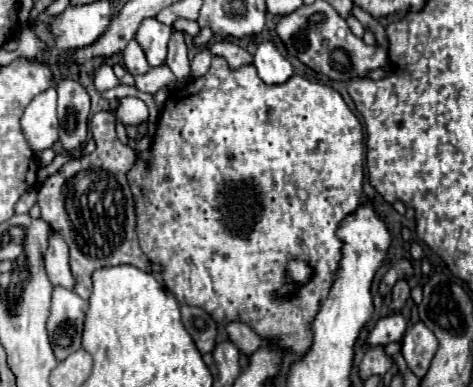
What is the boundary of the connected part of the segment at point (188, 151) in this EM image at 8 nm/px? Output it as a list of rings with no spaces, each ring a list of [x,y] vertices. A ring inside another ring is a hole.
[[[220,57],[212,59],[212,65],[206,75],[188,81],[184,87],[178,87],[168,93],[168,99],[164,103],[164,109],[158,119],[158,131],[152,143],[152,167],[148,171],[148,179],[136,179],[136,165],[128,171],[128,183],[132,187],[134,199],[136,199],[136,187],[142,193],[142,205],[144,209],[136,209],[138,217],[138,239],[142,251],[148,255],[150,261],[162,265],[162,277],[166,289],[178,299],[178,303],[186,303],[192,307],[202,307],[212,315],[212,319],[220,325],[226,325],[230,321],[242,321],[250,325],[264,341],[278,343],[282,349],[304,355],[312,347],[312,321],[316,313],[320,311],[320,305],[324,297],[328,297],[328,289],[332,287],[332,281],[336,279],[336,269],[340,267],[342,257],[342,241],[336,237],[336,229],[348,213],[354,213],[360,207],[362,201],[362,181],[364,181],[364,145],[362,145],[362,125],[356,119],[356,115],[348,109],[344,99],[338,91],[334,91],[328,85],[312,83],[300,75],[292,75],[282,85],[264,85],[264,81],[258,77],[254,65],[246,65],[238,71],[228,69],[226,61]],[[298,257],[306,259],[314,267],[314,279],[304,285],[296,295],[290,299],[272,299],[272,291],[282,283],[284,265],[288,259]]]

